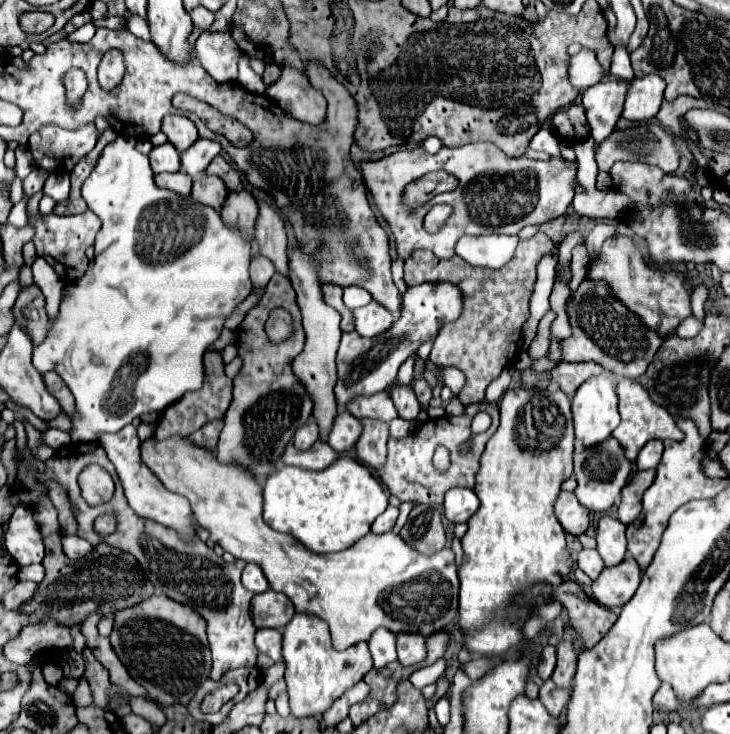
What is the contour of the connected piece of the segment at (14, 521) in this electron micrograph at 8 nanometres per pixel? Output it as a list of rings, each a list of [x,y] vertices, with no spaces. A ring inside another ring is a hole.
[[[24,506],[14,510],[4,536],[4,546],[18,566],[44,560],[44,544],[32,510]]]

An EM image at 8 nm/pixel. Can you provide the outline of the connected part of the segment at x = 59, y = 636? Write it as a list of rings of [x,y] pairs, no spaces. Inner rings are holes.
[[[56,622],[44,624],[28,624],[22,626],[16,638],[4,644],[6,660],[14,664],[28,664],[36,650],[72,650],[74,640],[70,628],[64,628]]]

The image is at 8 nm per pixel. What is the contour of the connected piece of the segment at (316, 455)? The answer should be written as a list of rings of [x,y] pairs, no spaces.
[[[290,442],[282,454],[282,462],[288,466],[298,466],[302,470],[324,470],[328,468],[334,460],[338,458],[338,454],[326,444],[326,442],[316,442],[310,450],[296,450],[294,444]]]

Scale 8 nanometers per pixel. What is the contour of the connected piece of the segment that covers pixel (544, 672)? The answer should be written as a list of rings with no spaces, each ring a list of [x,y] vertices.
[[[546,644],[540,652],[540,662],[538,662],[538,676],[542,680],[548,680],[554,672],[554,666],[556,666],[556,648],[552,644]]]

